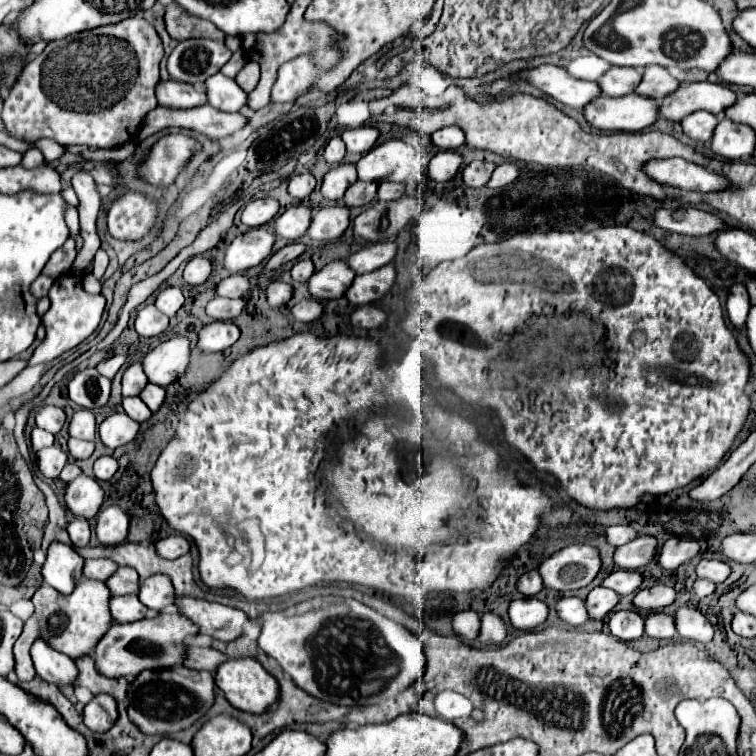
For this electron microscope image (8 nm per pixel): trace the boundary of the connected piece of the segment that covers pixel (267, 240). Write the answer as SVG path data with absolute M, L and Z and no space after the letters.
M256 227L246 231L244 235L238 235L226 247L222 261L224 269L230 273L240 273L264 263L272 253L274 241L274 235L264 227Z

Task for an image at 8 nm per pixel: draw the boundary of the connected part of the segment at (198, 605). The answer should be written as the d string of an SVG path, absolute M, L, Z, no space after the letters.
M176 597L178 611L198 625L202 635L210 635L220 641L232 641L242 635L242 625L248 621L246 613L220 603L210 603L196 597Z

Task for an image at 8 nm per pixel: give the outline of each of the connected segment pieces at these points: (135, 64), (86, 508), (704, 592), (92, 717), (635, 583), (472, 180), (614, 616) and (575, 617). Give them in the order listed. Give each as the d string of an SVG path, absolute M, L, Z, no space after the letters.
M130 17L122 23L102 25L66 39L48 43L46 49L26 65L4 99L2 119L6 129L24 141L50 137L58 145L88 145L98 149L116 149L134 141L146 115L156 107L156 85L160 81L158 65L164 57L162 41L156 29L144 17Z
M82 473L74 481L68 483L64 499L66 499L68 509L76 517L90 519L100 511L100 505L104 501L104 491L94 477L88 477Z
M696 579L694 581L694 595L696 597L708 597L710 593L714 593L716 585L712 581L706 581L706 579Z
M106 693L94 695L94 699L84 707L84 723L90 731L104 733L108 731L116 719L118 719L118 709L116 709L116 699Z
M618 569L618 571L612 571L604 581L602 585L616 591L618 595L630 595L634 593L642 583L642 575L638 571L626 571L626 569Z
M472 161L470 165L462 167L462 181L466 187L484 187L494 171L494 163L486 161Z
M636 611L610 613L610 631L622 641L634 641L644 635L644 619Z
M562 597L556 603L556 615L570 625L584 625L588 621L586 605L578 597Z

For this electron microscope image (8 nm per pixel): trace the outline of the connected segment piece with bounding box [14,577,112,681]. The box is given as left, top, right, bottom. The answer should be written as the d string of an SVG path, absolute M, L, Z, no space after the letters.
M80 579L78 587L70 595L62 595L54 591L50 585L40 585L40 589L34 593L32 603L34 603L34 615L26 621L22 635L18 637L14 645L14 657L16 657L16 673L22 681L30 681L36 671L30 661L30 645L32 641L40 635L46 643L50 643L56 651L76 659L90 655L98 639L108 631L112 625L112 615L108 611L108 599L110 591L106 583L94 581L94 579Z

